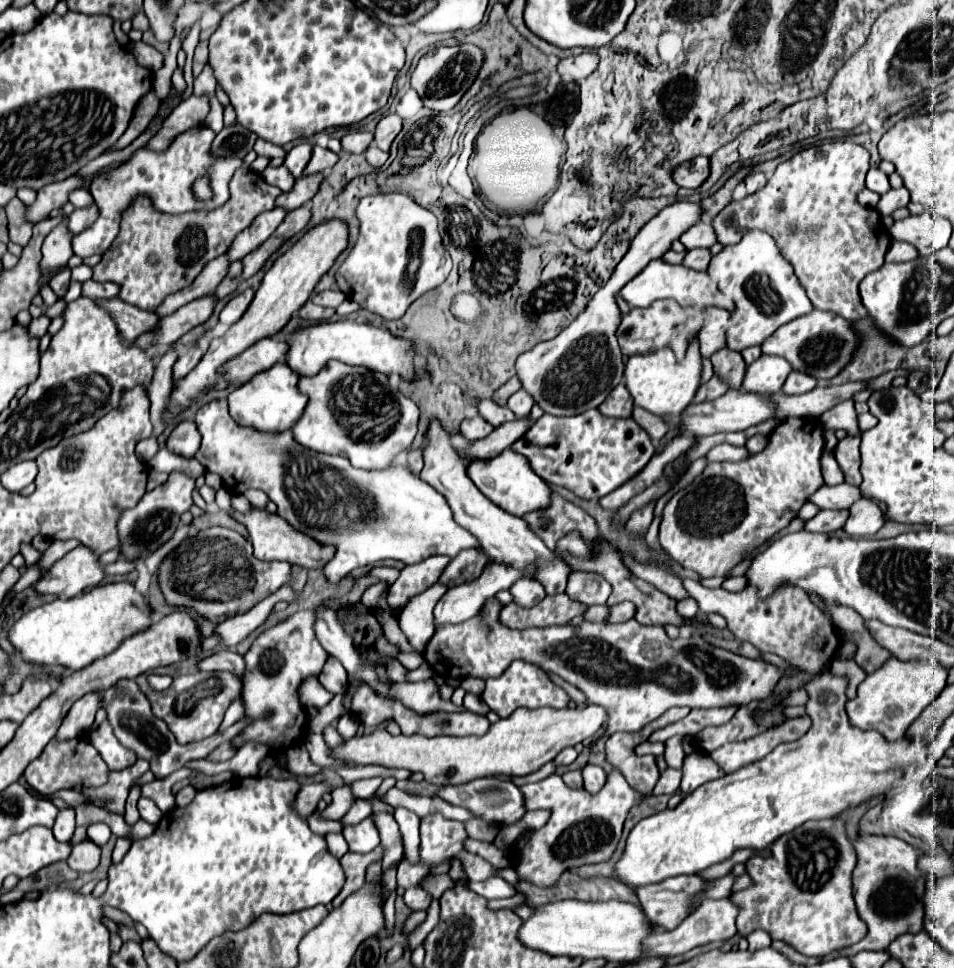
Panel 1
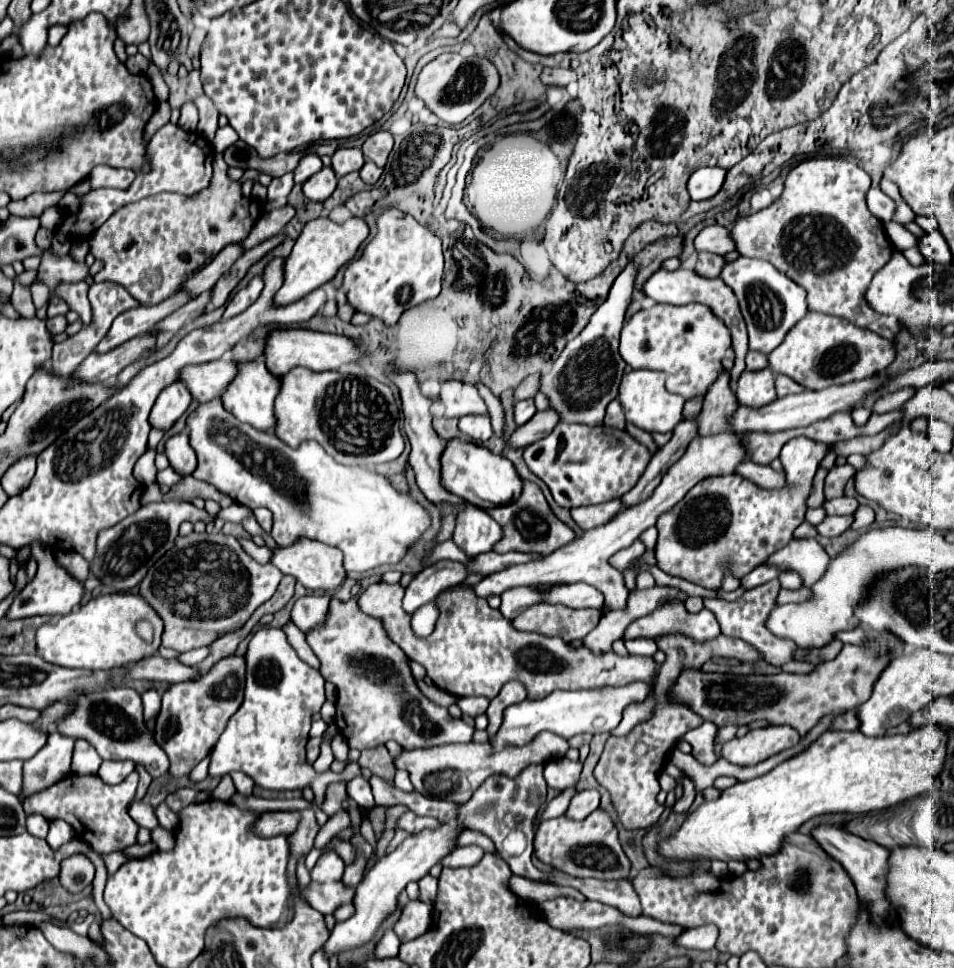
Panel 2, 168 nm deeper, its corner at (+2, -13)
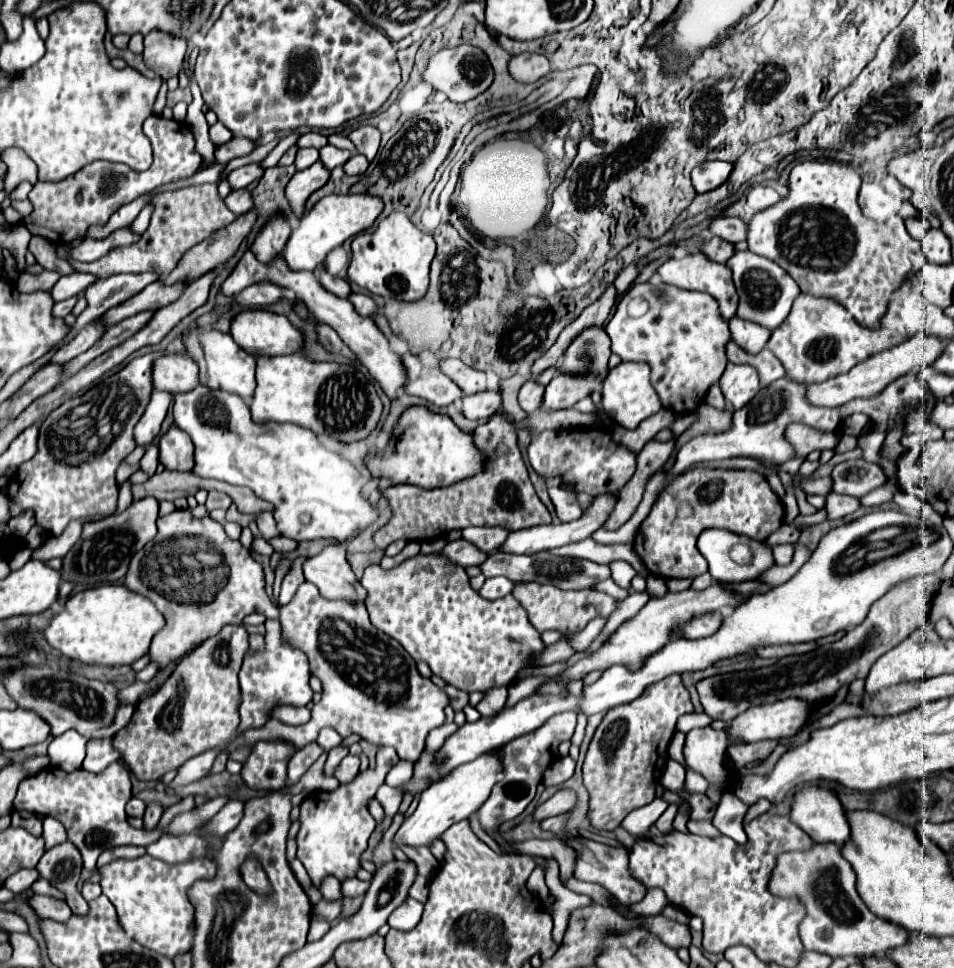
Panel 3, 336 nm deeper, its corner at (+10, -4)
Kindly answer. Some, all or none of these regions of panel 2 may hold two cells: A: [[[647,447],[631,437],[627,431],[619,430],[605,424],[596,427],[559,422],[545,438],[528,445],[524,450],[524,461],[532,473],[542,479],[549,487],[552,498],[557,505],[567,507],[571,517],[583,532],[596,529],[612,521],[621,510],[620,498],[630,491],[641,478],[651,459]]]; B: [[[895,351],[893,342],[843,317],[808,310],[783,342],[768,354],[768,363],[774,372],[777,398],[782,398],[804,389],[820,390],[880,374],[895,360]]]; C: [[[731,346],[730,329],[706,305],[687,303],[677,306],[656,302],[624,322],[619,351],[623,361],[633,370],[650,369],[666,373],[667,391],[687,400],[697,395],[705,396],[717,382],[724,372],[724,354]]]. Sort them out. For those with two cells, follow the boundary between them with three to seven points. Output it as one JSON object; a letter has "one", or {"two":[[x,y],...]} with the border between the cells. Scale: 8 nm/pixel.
{"A":{"two":[[619,499],[613,498],[596,504],[573,506],[570,509]]},"B":{"two":[[774,373],[786,374],[804,388]]},"C":"one"}

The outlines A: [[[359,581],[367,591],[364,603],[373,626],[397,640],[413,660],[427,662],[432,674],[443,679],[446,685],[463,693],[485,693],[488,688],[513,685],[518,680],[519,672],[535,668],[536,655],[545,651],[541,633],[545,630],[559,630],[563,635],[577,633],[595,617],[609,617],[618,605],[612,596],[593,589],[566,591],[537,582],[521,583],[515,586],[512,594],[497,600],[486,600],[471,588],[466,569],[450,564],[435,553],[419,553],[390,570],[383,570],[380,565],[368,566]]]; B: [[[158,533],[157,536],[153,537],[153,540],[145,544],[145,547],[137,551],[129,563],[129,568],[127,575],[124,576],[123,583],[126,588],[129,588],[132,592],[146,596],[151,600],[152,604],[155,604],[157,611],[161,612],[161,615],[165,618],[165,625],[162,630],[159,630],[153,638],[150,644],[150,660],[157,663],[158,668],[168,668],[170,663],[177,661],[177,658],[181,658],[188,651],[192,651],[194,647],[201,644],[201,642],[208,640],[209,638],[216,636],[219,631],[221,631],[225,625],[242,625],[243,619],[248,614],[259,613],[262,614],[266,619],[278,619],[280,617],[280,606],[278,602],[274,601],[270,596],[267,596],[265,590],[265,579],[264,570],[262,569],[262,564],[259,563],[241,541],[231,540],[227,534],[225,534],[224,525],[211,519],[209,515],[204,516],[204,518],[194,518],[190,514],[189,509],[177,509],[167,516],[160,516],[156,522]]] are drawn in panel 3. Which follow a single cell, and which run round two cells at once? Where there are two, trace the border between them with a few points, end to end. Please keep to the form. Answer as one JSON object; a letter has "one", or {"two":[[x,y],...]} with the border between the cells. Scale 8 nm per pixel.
{"A":{"two":[[512,594],[526,613],[528,621],[540,633]]},"B":"one"}

